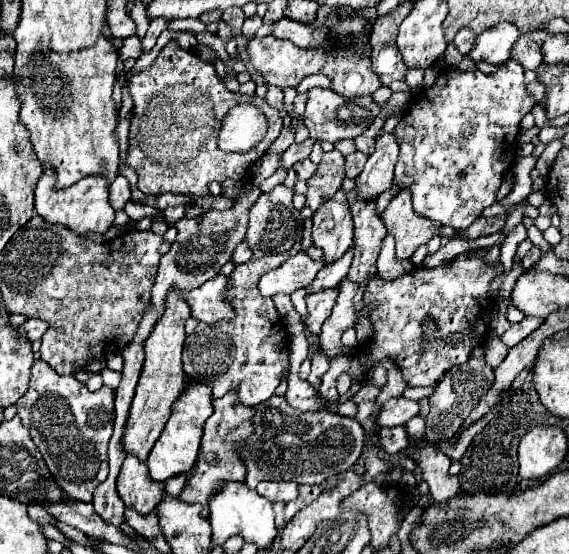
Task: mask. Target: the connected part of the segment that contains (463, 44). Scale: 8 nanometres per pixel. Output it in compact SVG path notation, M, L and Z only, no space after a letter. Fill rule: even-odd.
M467 29L459 31L459 33L455 35L455 47L457 47L463 55L467 55L467 53L469 53L469 49L473 47L473 33L471 33L471 31L467 31ZM459 35L463 35L463 37L459 37Z

